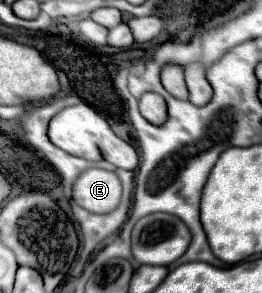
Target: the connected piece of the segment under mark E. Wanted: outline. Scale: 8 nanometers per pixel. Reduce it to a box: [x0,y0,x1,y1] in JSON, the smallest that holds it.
[73,168,121,214]

